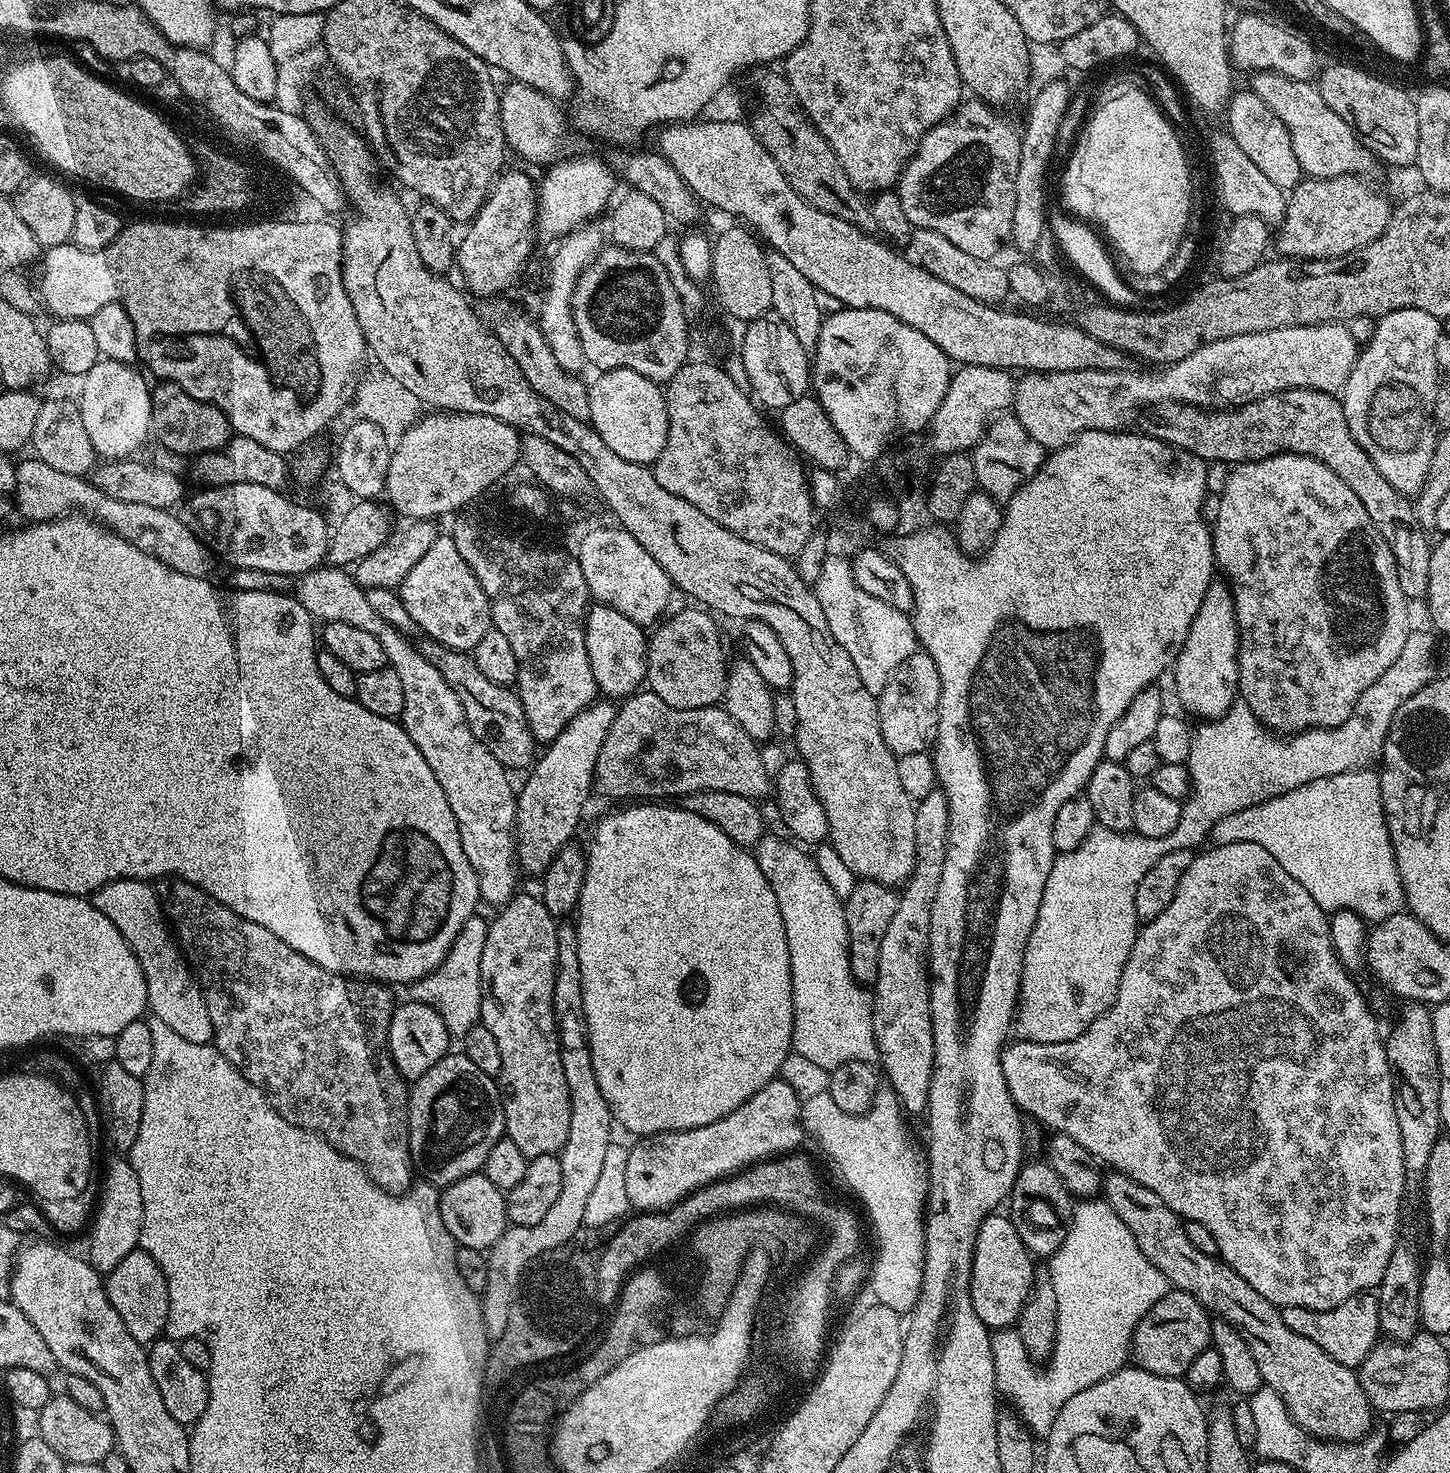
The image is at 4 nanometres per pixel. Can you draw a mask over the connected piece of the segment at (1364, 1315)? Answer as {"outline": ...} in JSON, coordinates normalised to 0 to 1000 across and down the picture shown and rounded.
{"outline":[[[946,876],[938,877],[936,880],[928,881],[923,887],[917,889],[903,889],[898,887],[883,888],[884,897],[892,903],[892,906],[898,906],[898,908],[903,908],[906,914],[914,916],[920,925],[933,930],[937,929],[938,925],[946,919],[952,909],[952,884]]]}

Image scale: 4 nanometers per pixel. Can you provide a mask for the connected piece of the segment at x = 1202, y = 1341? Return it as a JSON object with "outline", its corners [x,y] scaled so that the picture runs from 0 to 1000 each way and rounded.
{"outline":[[[806,876],[785,897],[781,906],[779,921],[783,928],[799,934],[816,935],[821,925],[834,915],[836,911],[834,891],[821,878]]]}

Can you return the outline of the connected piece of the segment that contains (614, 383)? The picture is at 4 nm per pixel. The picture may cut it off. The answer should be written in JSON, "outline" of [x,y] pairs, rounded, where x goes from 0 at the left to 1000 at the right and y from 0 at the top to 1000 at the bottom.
{"outline":[[[421,250],[413,253],[414,255],[405,264],[404,268],[407,273],[407,287],[411,293],[426,308],[426,311],[432,311],[432,314],[452,316],[452,312],[457,308],[457,303],[459,303],[459,292],[461,291],[461,275],[458,273],[456,261],[447,258],[443,254],[431,250]]]}

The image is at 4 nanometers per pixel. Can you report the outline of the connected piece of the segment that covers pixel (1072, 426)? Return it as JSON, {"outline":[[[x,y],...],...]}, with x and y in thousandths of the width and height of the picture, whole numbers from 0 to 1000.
{"outline":[[[926,219],[923,220],[907,220],[906,221],[892,221],[892,223],[882,223],[881,224],[876,224],[875,225],[863,225],[862,227],[857,227],[856,228],[849,228],[848,229],[846,229],[845,231],[841,231],[840,232],[834,232],[832,235],[829,235],[826,238],[823,238],[823,240],[818,240],[818,243],[815,243],[811,247],[806,247],[805,248],[801,249],[799,251],[792,251],[794,253],[789,253],[786,255],[785,253],[781,253],[781,251],[773,251],[772,253],[763,253],[763,251],[743,251],[743,253],[710,253],[707,252],[706,253],[706,255],[704,258],[701,257],[699,261],[699,265],[698,267],[698,274],[697,276],[699,278],[699,282],[701,283],[701,286],[704,288],[705,290],[708,292],[708,295],[710,295],[710,297],[713,297],[713,300],[716,300],[721,305],[728,305],[729,304],[734,304],[739,299],[742,298],[742,295],[745,293],[751,293],[752,292],[763,292],[763,293],[771,293],[773,292],[778,292],[781,290],[781,288],[784,287],[785,282],[783,282],[782,280],[786,280],[787,278],[794,278],[795,276],[798,274],[801,274],[801,273],[804,273],[805,272],[812,272],[812,273],[815,273],[816,274],[822,274],[824,277],[829,277],[831,278],[846,278],[848,277],[854,277],[856,274],[861,274],[862,273],[865,273],[866,272],[869,272],[871,269],[874,269],[877,266],[886,266],[888,263],[903,263],[903,265],[909,265],[910,266],[917,266],[919,267],[923,267],[925,264],[926,264],[927,260],[929,259],[930,255],[932,253],[932,249],[935,248],[935,243],[937,241],[937,232],[932,229],[931,227],[931,224]]]}

